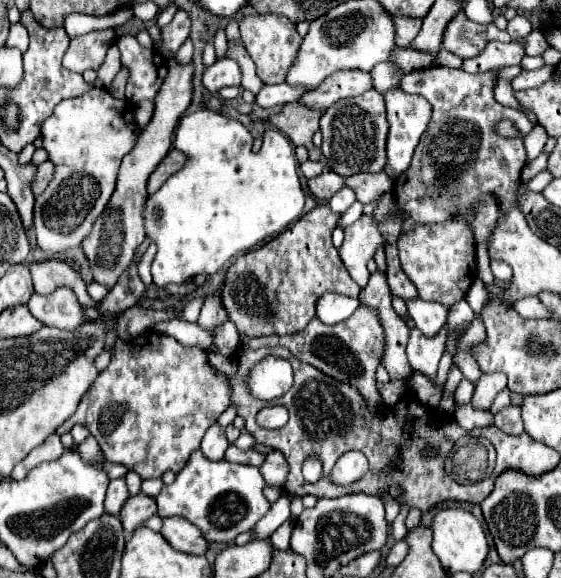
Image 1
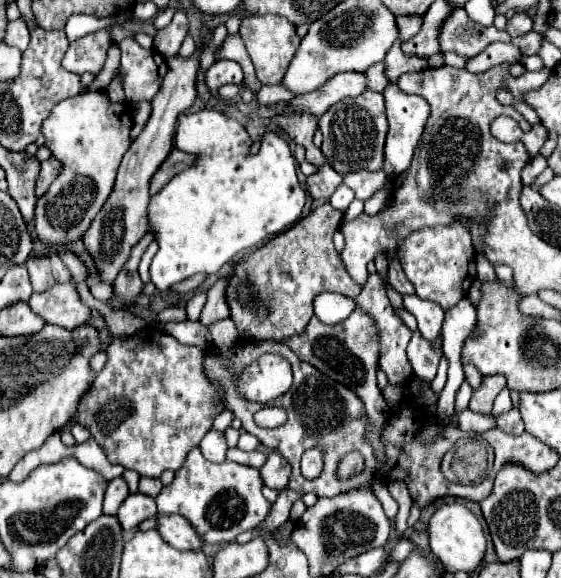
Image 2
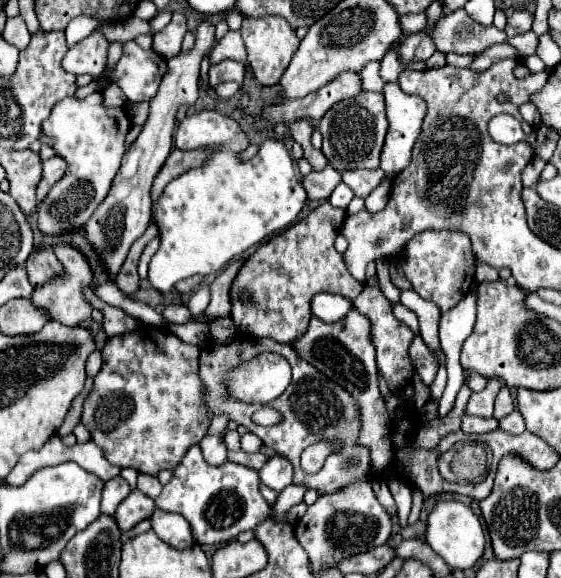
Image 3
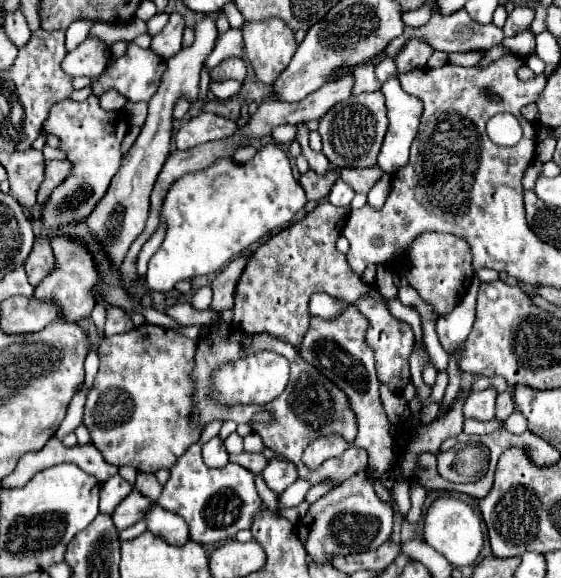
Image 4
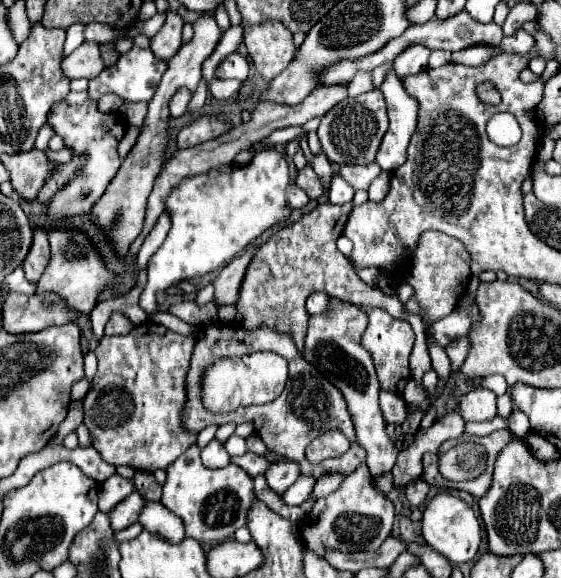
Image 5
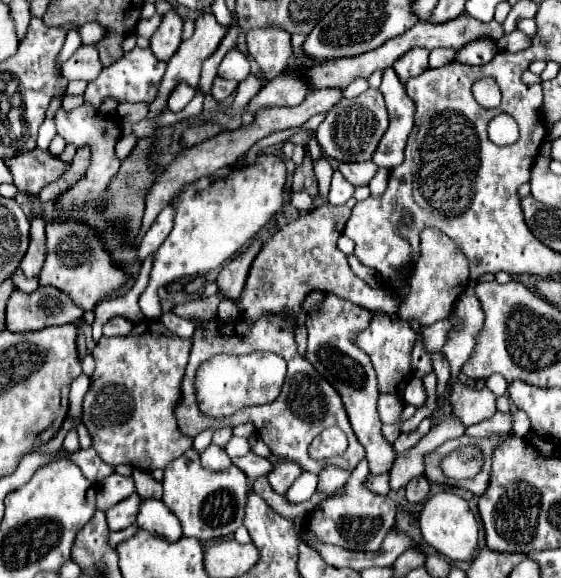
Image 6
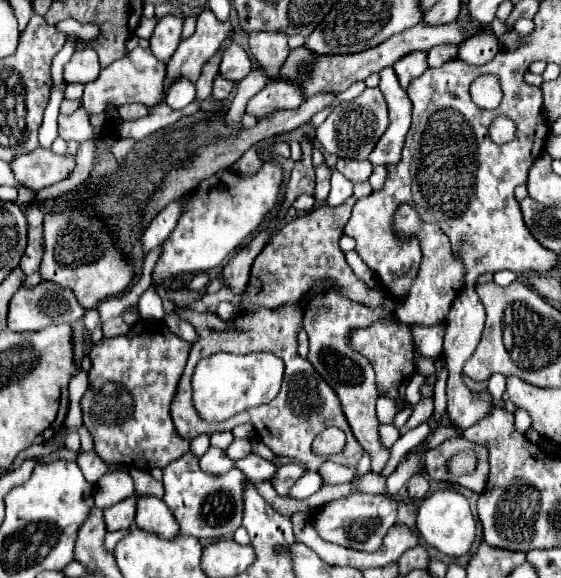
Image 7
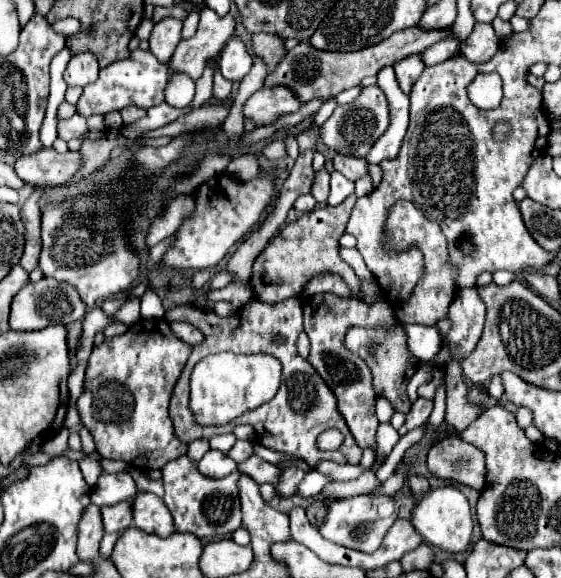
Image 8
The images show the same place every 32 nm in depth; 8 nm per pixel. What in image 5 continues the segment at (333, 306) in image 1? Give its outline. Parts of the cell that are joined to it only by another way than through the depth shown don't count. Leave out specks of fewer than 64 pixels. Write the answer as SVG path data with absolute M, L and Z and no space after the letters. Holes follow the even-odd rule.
M316 292L308 298L308 304L306 304L308 312L310 314L328 314L330 312L330 296L324 294L324 292Z

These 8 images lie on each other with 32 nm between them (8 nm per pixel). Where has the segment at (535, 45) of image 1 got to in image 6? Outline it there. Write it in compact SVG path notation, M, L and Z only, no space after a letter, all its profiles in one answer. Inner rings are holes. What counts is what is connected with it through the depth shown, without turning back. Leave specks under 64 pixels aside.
M514 30L512 34L504 34L504 36L500 38L498 48L500 48L500 50L506 50L506 52L522 52L522 50L526 50L530 44L532 44L532 38L530 38L528 34L524 34L524 32L520 32L520 30Z

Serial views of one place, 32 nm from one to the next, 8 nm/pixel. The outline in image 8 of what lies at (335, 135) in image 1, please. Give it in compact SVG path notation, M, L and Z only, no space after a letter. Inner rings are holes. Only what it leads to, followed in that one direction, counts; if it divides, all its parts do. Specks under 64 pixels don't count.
M368 86L362 90L362 94L352 104L336 106L334 114L320 126L320 142L326 144L326 148L330 148L336 154L366 158L372 144L384 134L388 124L390 124L388 102L386 102L382 90L378 86Z

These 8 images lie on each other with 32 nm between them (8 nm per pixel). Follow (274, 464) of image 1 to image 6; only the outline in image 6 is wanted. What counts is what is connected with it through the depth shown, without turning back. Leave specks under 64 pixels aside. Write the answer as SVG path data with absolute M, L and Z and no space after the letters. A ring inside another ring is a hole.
M280 462L268 474L268 482L270 482L274 492L284 494L300 474L302 474L300 464L296 464L296 462Z

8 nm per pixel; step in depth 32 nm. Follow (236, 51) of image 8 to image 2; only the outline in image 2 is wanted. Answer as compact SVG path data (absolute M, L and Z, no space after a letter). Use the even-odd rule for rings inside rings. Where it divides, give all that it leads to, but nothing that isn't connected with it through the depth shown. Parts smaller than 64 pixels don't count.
M216 60L206 70L204 84L210 92L216 92L224 84L242 84L242 68L234 60Z

